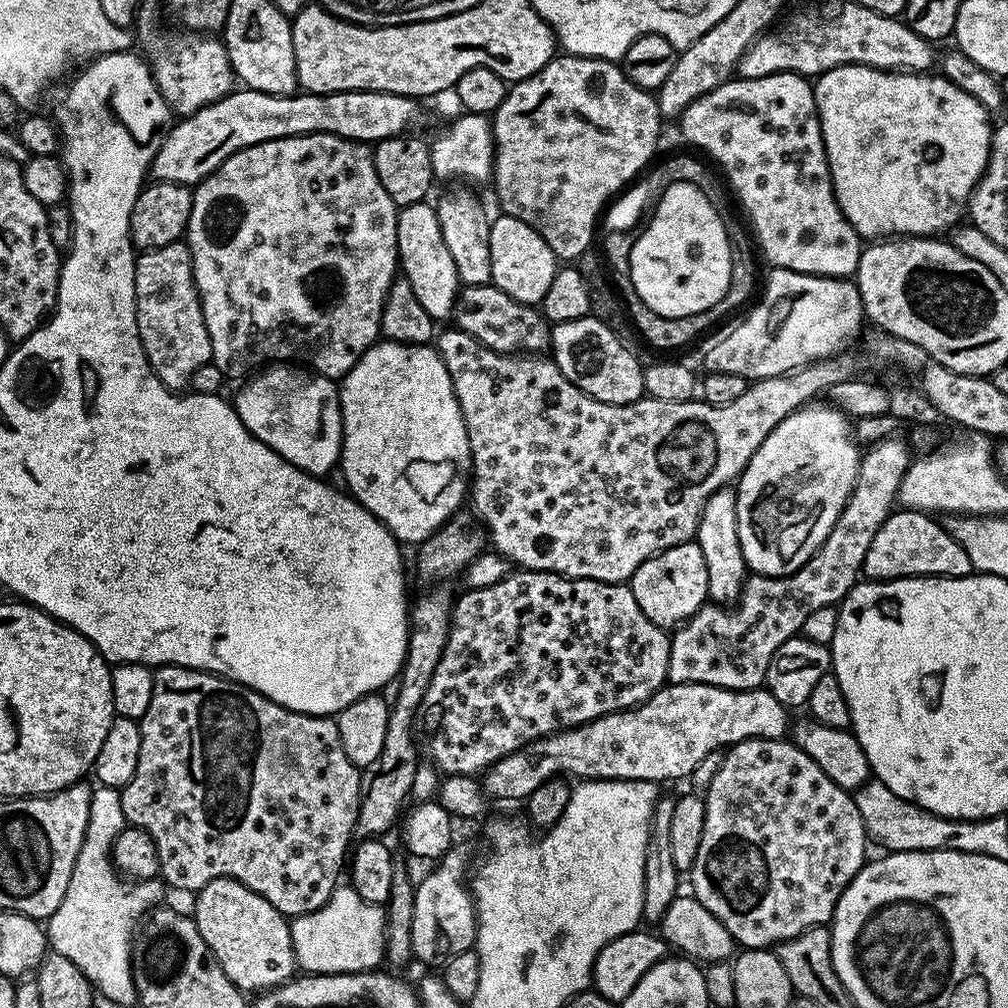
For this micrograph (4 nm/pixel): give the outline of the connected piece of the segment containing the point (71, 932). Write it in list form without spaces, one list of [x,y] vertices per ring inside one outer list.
[[[97,787],[92,793],[90,802],[90,818],[86,826],[84,841],[80,847],[78,858],[74,862],[74,870],[70,878],[70,886],[62,898],[62,906],[46,921],[48,943],[51,951],[62,954],[62,958],[70,958],[78,970],[88,979],[97,993],[100,992],[112,1004],[137,1003],[136,987],[132,981],[132,946],[134,933],[147,913],[161,903],[159,879],[133,882],[119,875],[112,865],[112,844],[118,833],[126,827],[126,821],[120,805],[120,793],[114,788]]]

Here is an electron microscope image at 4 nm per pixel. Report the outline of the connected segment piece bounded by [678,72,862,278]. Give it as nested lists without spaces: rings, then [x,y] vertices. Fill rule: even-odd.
[[[775,72],[774,74],[770,74],[769,76],[763,76],[762,78],[731,78],[725,81],[724,84],[718,85],[716,89],[710,90],[709,93],[702,94],[701,97],[694,102],[690,102],[688,106],[686,106],[683,113],[681,113],[678,117],[678,124],[680,124],[680,132],[685,136],[686,139],[689,140],[690,143],[693,144],[696,148],[701,148],[704,152],[709,152],[710,155],[713,156],[714,159],[720,163],[719,171],[723,173],[725,172],[728,175],[727,183],[730,185],[732,183],[731,191],[734,193],[736,191],[735,199],[738,201],[740,199],[740,204],[742,207],[748,211],[748,216],[752,219],[752,224],[756,227],[756,236],[755,239],[758,241],[758,248],[764,251],[764,256],[769,260],[769,265],[775,266],[777,268],[785,268],[786,270],[790,270],[791,272],[801,272],[802,274],[806,274],[807,276],[839,276],[841,278],[852,278],[855,277],[856,267],[858,266],[858,262],[860,261],[860,253],[862,251],[862,237],[856,233],[854,230],[854,226],[850,226],[850,222],[845,218],[842,214],[842,210],[838,206],[838,202],[836,201],[836,195],[834,194],[834,190],[832,189],[832,175],[830,174],[830,166],[828,165],[828,159],[826,158],[826,150],[824,149],[824,139],[822,138],[822,130],[820,129],[820,119],[818,118],[818,110],[816,109],[816,90],[815,87],[810,83],[809,77],[799,76],[797,72]]]

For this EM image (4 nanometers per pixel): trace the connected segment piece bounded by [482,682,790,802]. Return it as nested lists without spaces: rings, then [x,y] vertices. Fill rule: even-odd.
[[[665,683],[664,687],[659,688],[655,694],[648,700],[644,700],[641,704],[634,708],[627,708],[621,712],[611,712],[602,718],[594,718],[589,724],[580,724],[577,728],[566,728],[563,732],[557,732],[551,736],[543,736],[540,740],[531,740],[529,744],[519,752],[511,752],[506,754],[506,758],[502,758],[498,762],[494,762],[484,773],[482,773],[482,785],[484,787],[485,796],[496,800],[520,800],[527,801],[530,794],[534,794],[534,790],[538,790],[538,786],[542,786],[542,782],[559,777],[561,774],[567,774],[569,777],[580,776],[581,781],[586,780],[651,780],[653,782],[661,782],[660,780],[680,780],[691,777],[694,766],[698,766],[698,762],[702,762],[702,758],[706,758],[706,754],[711,752],[720,752],[727,749],[733,744],[742,742],[743,740],[778,740],[781,739],[789,731],[790,720],[788,724],[789,709],[778,702],[778,698],[774,698],[774,694],[768,692],[767,687],[747,688],[746,690],[730,690],[729,688],[719,688],[718,686],[706,686],[705,684],[673,684]]]

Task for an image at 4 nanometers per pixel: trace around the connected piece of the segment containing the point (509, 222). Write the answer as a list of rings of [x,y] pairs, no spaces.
[[[497,216],[492,220],[490,230],[491,283],[518,302],[539,305],[546,290],[550,290],[550,282],[554,282],[558,267],[556,255],[550,250],[548,241],[542,239],[535,228],[526,226],[526,222],[513,216]]]

